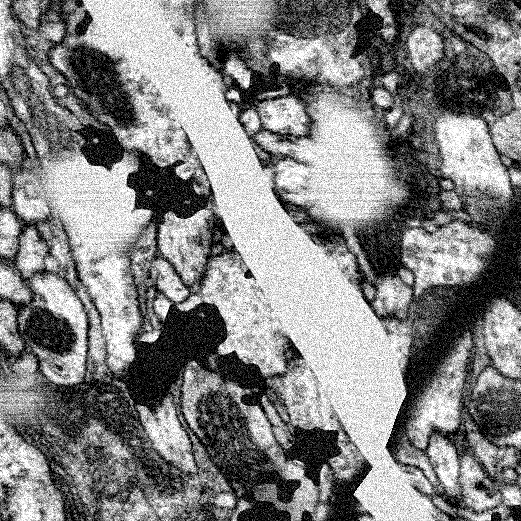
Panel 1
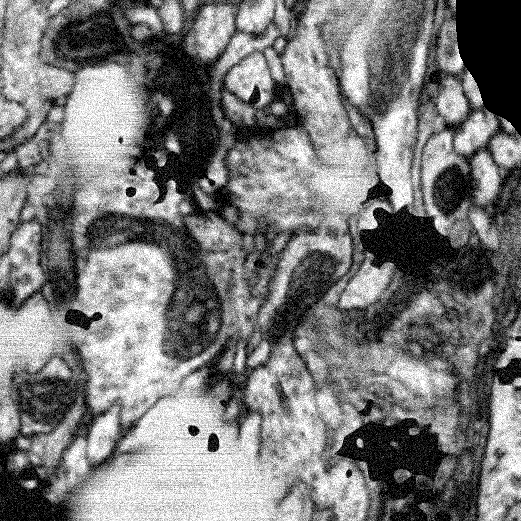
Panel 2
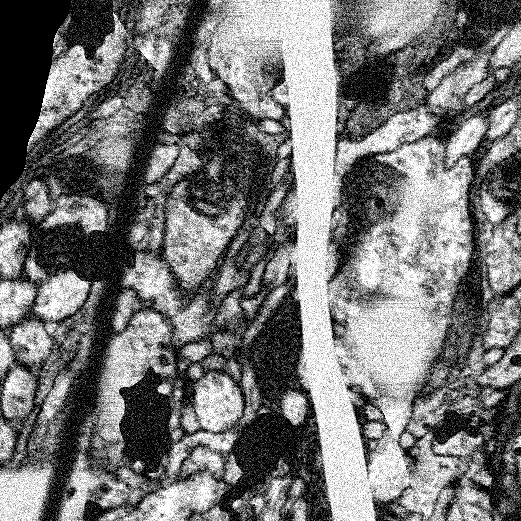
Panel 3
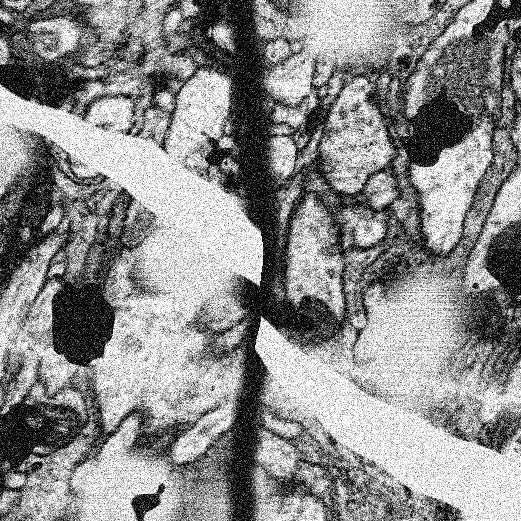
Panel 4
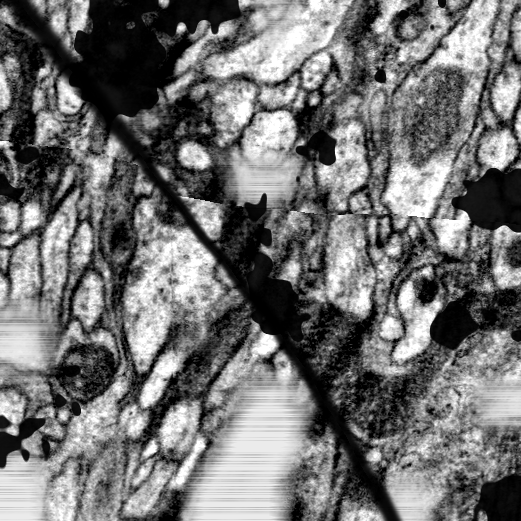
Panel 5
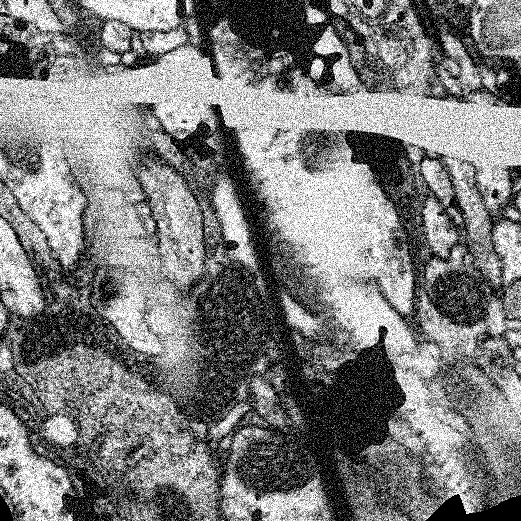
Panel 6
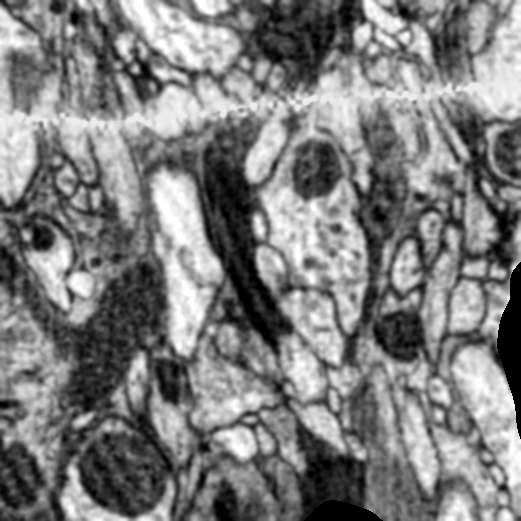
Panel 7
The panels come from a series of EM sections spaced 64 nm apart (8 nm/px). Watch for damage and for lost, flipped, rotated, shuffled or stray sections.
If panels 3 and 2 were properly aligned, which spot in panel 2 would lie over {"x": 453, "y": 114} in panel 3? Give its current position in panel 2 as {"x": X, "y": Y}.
{"x": 125, "y": 442}

